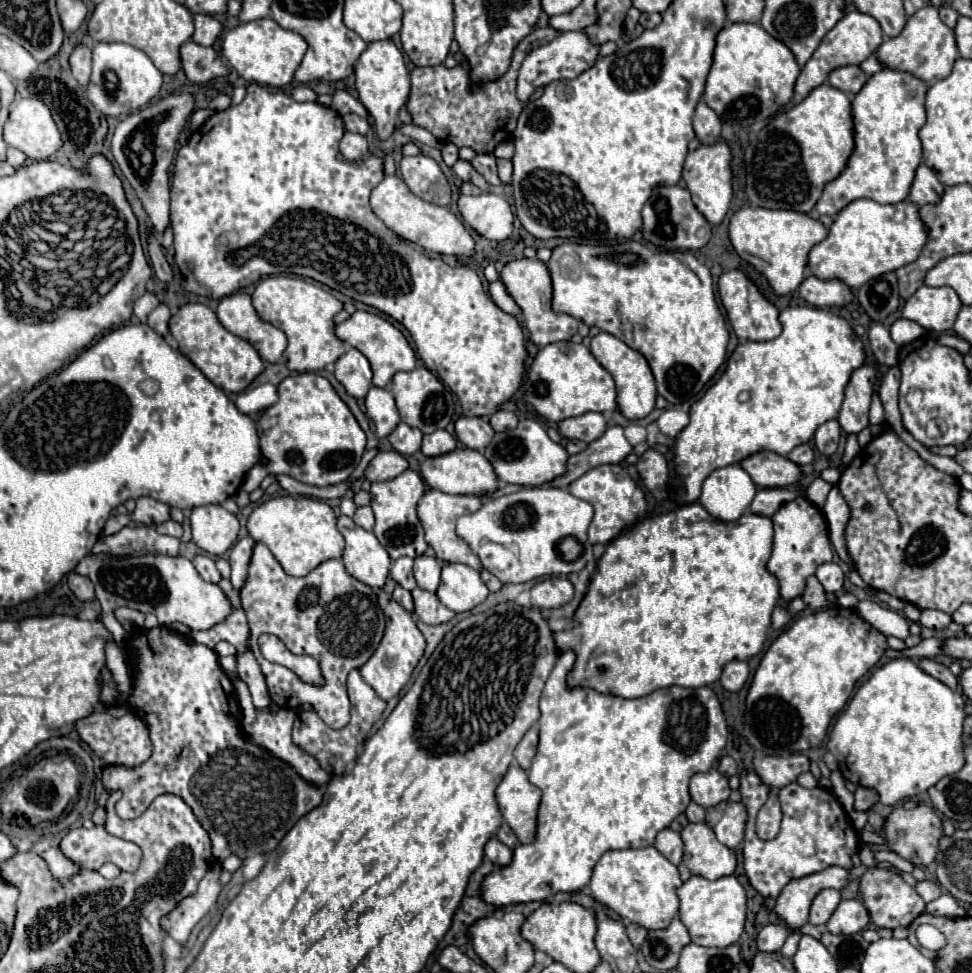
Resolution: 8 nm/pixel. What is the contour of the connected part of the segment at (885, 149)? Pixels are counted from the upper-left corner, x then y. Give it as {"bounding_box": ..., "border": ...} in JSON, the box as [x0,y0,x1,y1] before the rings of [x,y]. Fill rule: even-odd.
{"bounding_box":[815,69,929,217],"border":[[[881,69],[871,75],[865,87],[853,99],[855,151],[845,171],[827,183],[815,209],[821,215],[837,217],[839,211],[855,199],[873,199],[877,203],[899,203],[907,199],[915,169],[921,163],[921,141],[917,137],[925,123],[925,93],[929,83],[897,69]]]}

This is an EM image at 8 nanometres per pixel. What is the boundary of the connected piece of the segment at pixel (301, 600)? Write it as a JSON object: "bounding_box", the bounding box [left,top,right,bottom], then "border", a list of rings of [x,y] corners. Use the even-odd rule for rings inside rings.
{"bounding_box":[241,543,385,729],"border":[[[257,543],[249,563],[249,577],[241,589],[241,603],[251,627],[249,647],[267,677],[273,703],[287,709],[297,707],[297,703],[307,703],[331,729],[345,727],[349,723],[347,675],[351,669],[359,669],[375,653],[385,631],[385,617],[375,591],[351,577],[339,559],[323,561],[305,577],[291,577],[283,571],[279,561],[275,561],[267,545]],[[263,633],[277,635],[295,655],[305,653],[315,657],[321,663],[325,685],[309,691],[309,685],[297,679],[295,673],[267,661],[257,645],[257,639]]]}

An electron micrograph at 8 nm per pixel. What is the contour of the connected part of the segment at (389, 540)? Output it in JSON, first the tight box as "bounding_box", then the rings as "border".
{"bounding_box":[371,469,427,559],"border":[[[407,469],[399,477],[391,481],[381,481],[381,483],[371,483],[371,509],[375,513],[375,537],[379,543],[387,549],[391,559],[399,559],[403,555],[407,557],[419,557],[427,551],[427,541],[425,541],[425,531],[423,525],[417,517],[417,503],[425,493],[425,483],[423,477],[417,471]]]}

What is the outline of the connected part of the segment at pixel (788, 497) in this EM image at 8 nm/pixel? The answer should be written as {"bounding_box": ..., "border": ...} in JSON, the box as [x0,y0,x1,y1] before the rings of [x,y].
{"bounding_box":[751,489,803,517],"border":[[[759,489],[753,503],[751,503],[751,513],[755,515],[763,515],[763,517],[771,517],[783,503],[793,501],[797,495],[803,495],[795,489]]]}

